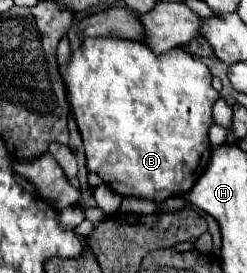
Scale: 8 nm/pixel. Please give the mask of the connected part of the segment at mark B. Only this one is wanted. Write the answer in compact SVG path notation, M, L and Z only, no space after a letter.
M87 37L71 51L63 79L69 89L73 117L83 135L87 167L105 179L115 193L161 203L169 197L185 195L209 165L211 149L207 131L213 123L211 109L219 99L219 93L211 87L211 71L207 65L181 47L157 55L149 45L139 41Z

